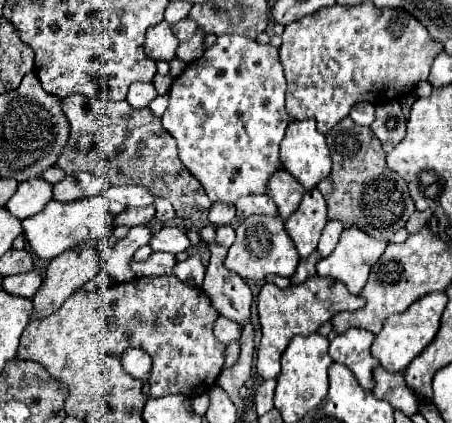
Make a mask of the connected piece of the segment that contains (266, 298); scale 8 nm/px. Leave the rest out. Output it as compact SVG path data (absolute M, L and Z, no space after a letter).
M313 276L303 284L291 284L287 288L277 288L275 284L265 284L259 292L259 322L261 322L261 344L257 350L257 372L261 378L277 378L281 372L281 354L295 336L309 336L319 330L321 324L329 322L335 314L343 310L359 310L365 306L361 296L351 294L345 284L321 276Z

